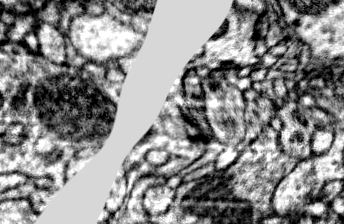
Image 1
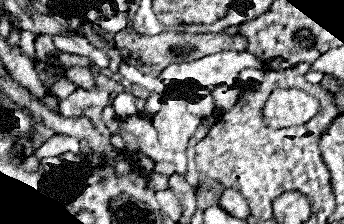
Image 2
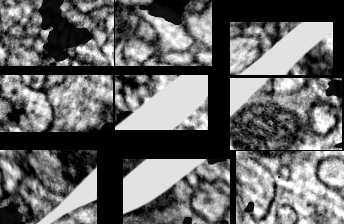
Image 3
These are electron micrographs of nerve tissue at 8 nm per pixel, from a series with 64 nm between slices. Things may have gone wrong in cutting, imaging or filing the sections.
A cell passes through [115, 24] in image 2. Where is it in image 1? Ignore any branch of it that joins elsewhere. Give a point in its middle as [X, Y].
[321, 142]

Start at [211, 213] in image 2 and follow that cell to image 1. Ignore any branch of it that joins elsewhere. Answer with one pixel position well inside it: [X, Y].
[99, 40]

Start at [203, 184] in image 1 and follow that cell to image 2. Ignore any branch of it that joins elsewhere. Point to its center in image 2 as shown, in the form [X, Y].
[151, 53]

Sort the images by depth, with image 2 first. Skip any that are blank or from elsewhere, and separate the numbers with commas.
2, 3, 1

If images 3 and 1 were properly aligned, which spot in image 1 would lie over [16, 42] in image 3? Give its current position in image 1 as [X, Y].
[335, 102]

